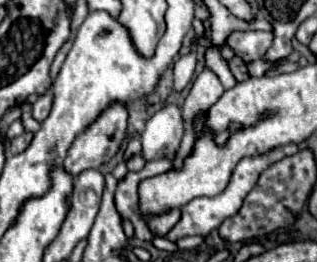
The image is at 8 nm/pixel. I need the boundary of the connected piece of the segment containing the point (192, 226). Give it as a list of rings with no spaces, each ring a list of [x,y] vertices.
[[[291,143],[291,145],[273,149],[273,151],[265,153],[265,155],[259,155],[259,157],[241,159],[241,163],[237,163],[237,167],[235,167],[235,171],[233,171],[233,175],[231,175],[231,181],[229,181],[227,189],[225,189],[223,193],[219,193],[219,195],[215,195],[215,197],[209,197],[209,199],[193,199],[193,201],[189,201],[185,207],[181,207],[181,221],[169,231],[167,239],[169,239],[169,241],[177,241],[177,239],[181,239],[181,237],[185,237],[185,235],[201,235],[201,237],[207,237],[207,235],[209,235],[213,229],[217,229],[227,217],[235,215],[235,213],[241,209],[241,205],[243,205],[247,193],[253,189],[253,185],[257,183],[259,175],[261,175],[269,165],[273,165],[273,163],[285,159],[285,157],[291,157],[291,155],[295,155],[297,151],[299,151],[299,147],[297,147],[295,143]]]

